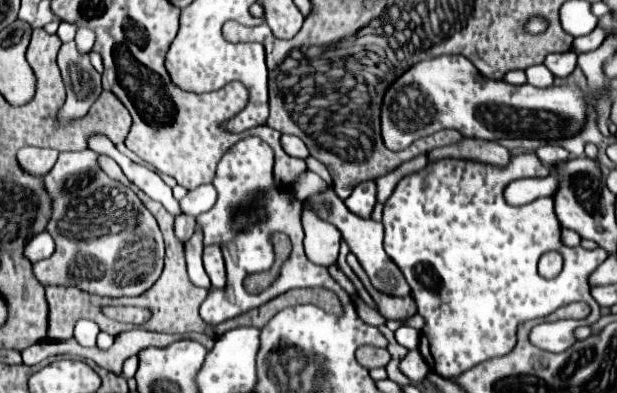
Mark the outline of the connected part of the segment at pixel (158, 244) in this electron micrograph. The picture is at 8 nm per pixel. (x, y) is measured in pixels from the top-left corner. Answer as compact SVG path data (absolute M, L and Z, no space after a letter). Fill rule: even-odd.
M92 149L76 153L60 153L54 169L44 175L46 189L54 197L54 211L48 225L48 233L56 241L56 251L44 261L32 263L32 273L40 285L62 285L62 279L70 279L70 285L102 297L134 297L148 291L160 277L164 267L164 239L154 215L140 203L140 199L116 179L110 179L98 165L100 153ZM120 211L126 219L126 227L118 229ZM118 233L118 243L112 251L98 251L96 239Z

